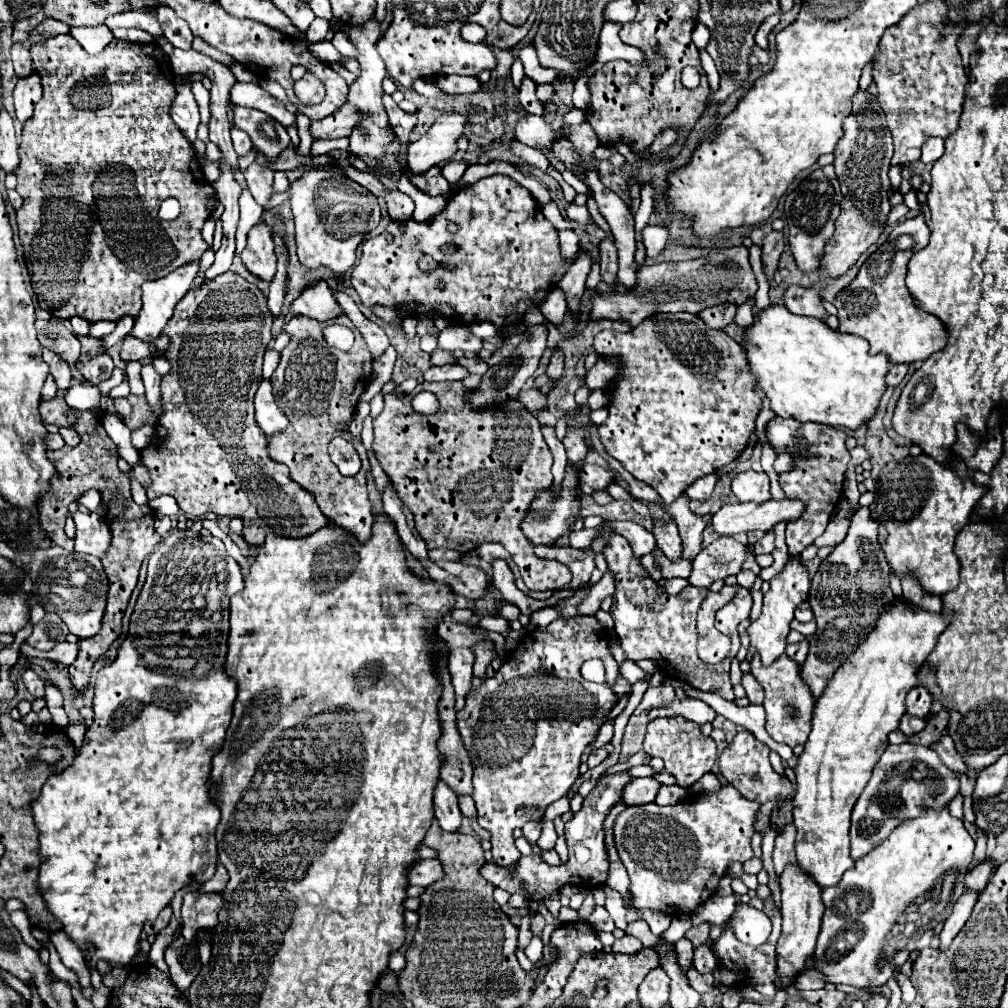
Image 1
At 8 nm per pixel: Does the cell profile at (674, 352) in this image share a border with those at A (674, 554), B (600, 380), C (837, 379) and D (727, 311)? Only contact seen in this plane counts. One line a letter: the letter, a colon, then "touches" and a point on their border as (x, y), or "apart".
A: touches (663, 522)
B: touches (615, 369)
C: touches (746, 365)
D: touches (707, 323)

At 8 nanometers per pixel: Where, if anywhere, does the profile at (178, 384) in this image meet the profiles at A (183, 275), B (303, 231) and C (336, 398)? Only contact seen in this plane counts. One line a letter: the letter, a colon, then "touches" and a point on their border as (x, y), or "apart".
A: touches (174, 308)
B: apart
C: touches (297, 483)

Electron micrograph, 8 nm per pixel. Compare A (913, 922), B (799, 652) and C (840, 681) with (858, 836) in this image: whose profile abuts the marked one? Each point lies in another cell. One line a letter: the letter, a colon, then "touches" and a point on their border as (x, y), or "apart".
A: touches (898, 826)
B: apart
C: touches (869, 778)

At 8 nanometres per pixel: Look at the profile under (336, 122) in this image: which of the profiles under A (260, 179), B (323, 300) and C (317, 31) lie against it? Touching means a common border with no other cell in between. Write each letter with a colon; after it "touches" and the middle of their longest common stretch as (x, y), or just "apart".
A: apart
B: apart
C: apart

